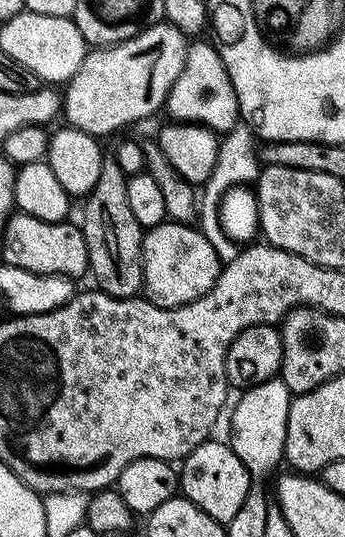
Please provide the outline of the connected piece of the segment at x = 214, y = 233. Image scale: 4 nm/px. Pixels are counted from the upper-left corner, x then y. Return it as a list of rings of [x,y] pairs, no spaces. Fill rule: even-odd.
[[[241,121],[237,123],[234,129],[225,132],[220,139],[218,158],[214,163],[214,170],[202,185],[202,192],[198,199],[198,226],[210,245],[213,246],[221,264],[234,261],[241,250],[237,241],[229,238],[221,225],[220,203],[222,197],[233,187],[255,184],[261,170],[262,164],[259,160],[255,131],[248,123]]]

